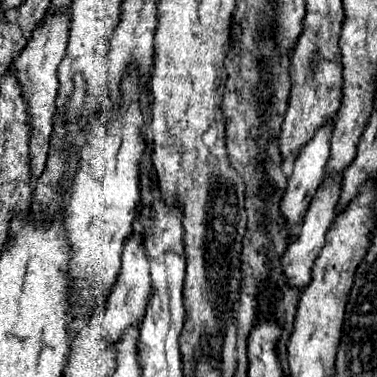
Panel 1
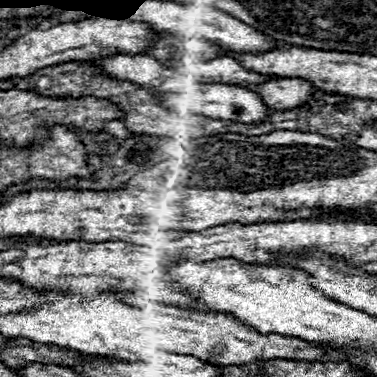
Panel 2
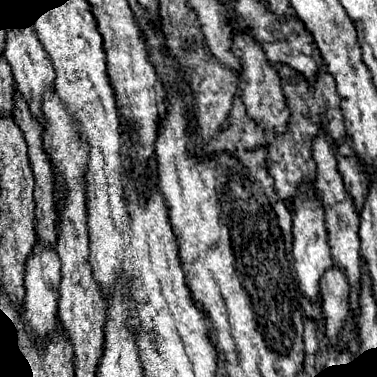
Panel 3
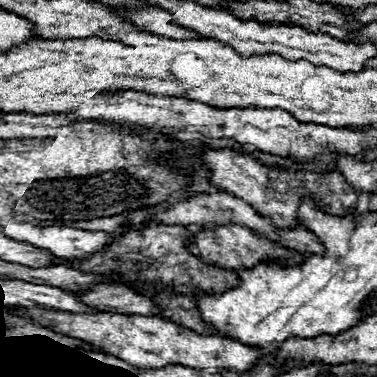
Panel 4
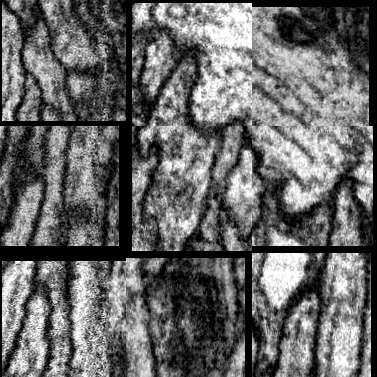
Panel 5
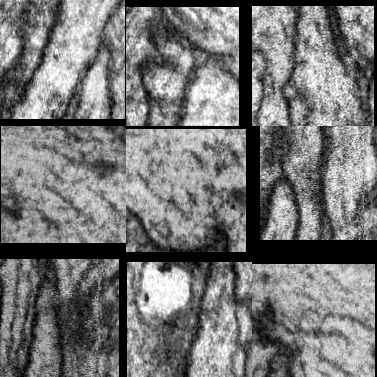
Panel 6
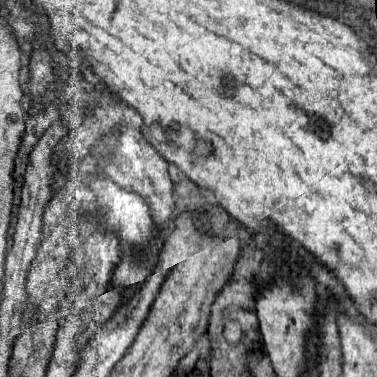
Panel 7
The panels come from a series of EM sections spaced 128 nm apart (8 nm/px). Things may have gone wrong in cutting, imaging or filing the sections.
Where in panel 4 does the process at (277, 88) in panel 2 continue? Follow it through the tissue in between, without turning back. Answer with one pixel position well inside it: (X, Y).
(21, 253)

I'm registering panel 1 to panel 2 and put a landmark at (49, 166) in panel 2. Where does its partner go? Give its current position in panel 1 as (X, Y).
(243, 49)

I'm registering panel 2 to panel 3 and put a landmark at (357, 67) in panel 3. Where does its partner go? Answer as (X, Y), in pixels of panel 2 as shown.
(108, 31)

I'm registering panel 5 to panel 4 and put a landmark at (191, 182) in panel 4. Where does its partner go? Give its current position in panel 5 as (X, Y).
(210, 201)

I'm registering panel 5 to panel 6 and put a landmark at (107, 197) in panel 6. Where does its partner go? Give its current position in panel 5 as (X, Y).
(349, 86)

